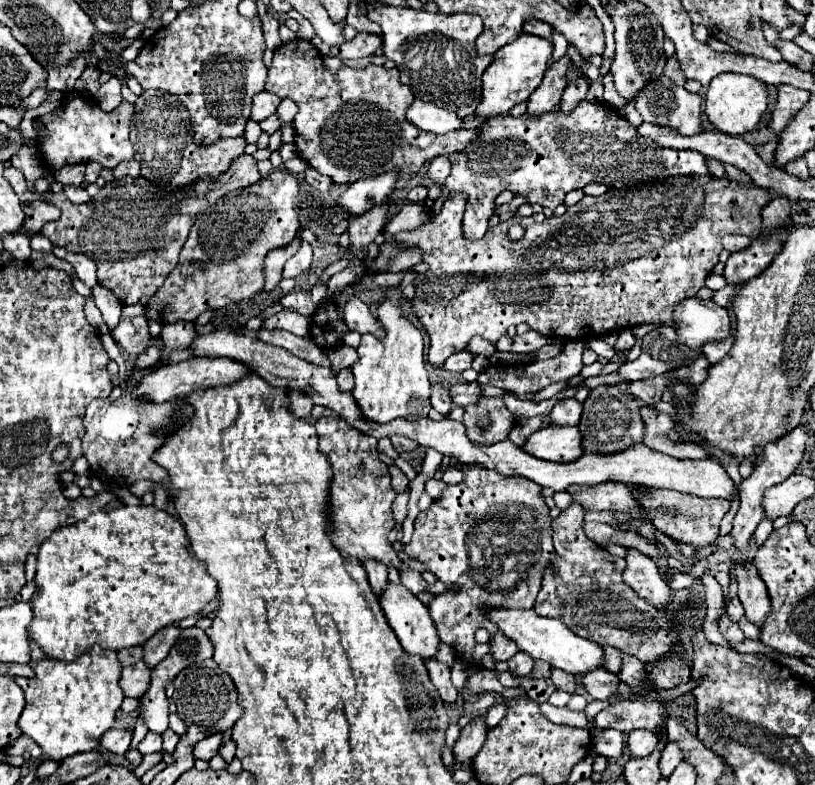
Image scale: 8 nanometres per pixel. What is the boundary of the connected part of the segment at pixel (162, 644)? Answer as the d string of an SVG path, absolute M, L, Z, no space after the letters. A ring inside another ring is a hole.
M168 626L164 630L158 630L148 642L144 642L144 662L148 662L150 668L154 668L160 660L164 660L172 648L172 644L176 642L176 638L180 636L182 628L180 626Z

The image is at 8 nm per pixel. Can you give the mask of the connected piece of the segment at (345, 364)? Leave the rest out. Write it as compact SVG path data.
M340 344L340 346L332 348L332 350L328 350L328 358L332 362L332 372L340 372L342 368L350 368L356 362L358 354L356 354L354 348Z

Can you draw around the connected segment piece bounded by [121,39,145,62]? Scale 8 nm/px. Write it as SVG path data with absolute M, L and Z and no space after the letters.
M136 39L132 42L130 46L128 46L123 52L122 52L122 58L125 62L129 62L134 60L138 54L140 54L142 48L144 47L145 41L142 39Z

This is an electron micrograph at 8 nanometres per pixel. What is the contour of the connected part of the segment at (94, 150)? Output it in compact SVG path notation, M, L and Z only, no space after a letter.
M70 94L58 112L50 112L42 118L48 130L48 140L38 146L38 155L41 158L42 151L44 164L52 170L90 160L100 162L104 168L114 168L122 160L130 160L134 156L134 148L128 138L132 112L134 106L130 102L122 102L112 112L102 112L90 98Z

